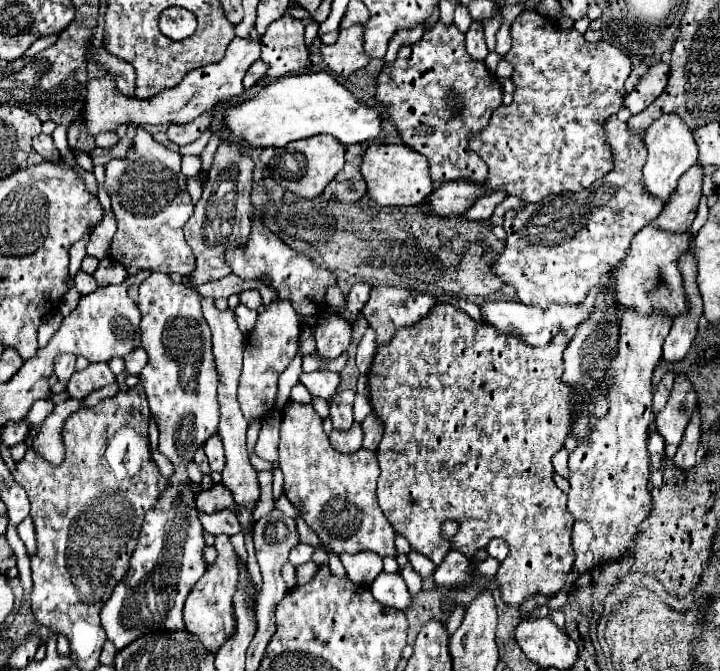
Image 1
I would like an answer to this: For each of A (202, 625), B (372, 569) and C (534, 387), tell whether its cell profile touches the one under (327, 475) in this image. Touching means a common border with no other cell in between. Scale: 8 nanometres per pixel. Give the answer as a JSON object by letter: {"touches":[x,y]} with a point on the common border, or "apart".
{"A":"apart","B":{"touches":[362,551]},"C":{"touches":[376,495]}}

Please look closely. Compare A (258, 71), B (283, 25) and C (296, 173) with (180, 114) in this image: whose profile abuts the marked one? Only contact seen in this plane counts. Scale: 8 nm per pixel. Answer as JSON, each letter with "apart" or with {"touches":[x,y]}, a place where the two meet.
{"A":{"touches":[245,74]},"B":{"touches":[260,49]},"C":"apart"}

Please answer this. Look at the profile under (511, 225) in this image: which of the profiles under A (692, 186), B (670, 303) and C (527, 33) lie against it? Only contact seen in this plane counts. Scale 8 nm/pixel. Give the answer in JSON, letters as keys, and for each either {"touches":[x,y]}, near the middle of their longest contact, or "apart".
{"A":{"touches":[659,213]},"B":{"touches":[624,253]},"C":{"touches":[592,183]}}

